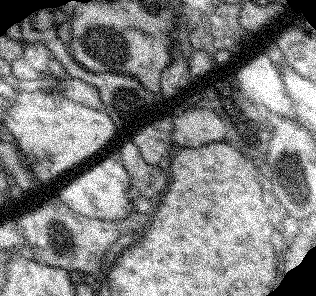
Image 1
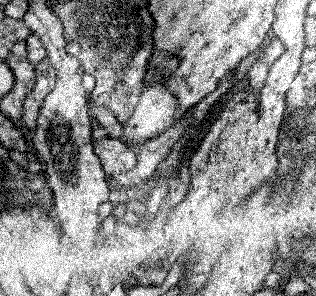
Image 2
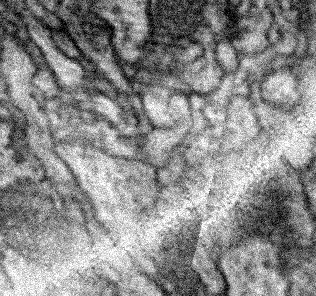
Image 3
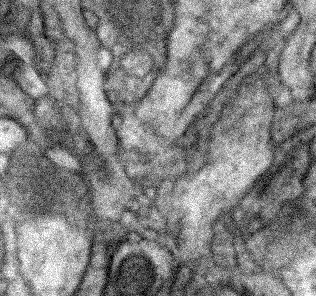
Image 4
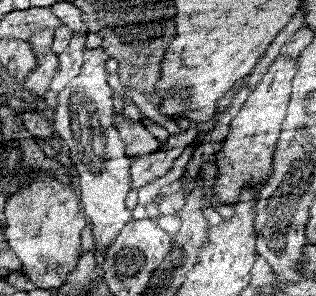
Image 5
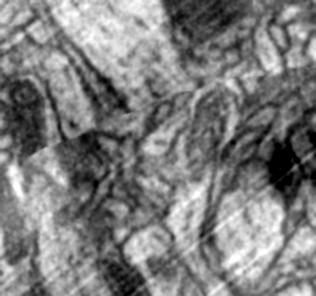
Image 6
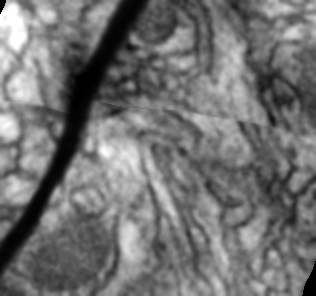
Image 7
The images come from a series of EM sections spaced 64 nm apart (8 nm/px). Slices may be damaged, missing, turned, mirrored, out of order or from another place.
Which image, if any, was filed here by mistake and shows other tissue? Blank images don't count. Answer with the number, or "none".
1

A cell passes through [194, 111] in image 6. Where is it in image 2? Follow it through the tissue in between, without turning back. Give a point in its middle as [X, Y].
[79, 186]

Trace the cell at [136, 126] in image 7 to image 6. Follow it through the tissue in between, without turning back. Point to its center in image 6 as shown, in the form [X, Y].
[159, 142]

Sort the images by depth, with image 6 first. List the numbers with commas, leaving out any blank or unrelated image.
6, 5, 2, 4, 7, 3

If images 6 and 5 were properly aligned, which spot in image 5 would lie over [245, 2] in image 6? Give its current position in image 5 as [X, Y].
[94, 8]

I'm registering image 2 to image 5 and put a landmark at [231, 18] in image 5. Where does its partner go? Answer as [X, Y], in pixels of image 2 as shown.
[205, 31]

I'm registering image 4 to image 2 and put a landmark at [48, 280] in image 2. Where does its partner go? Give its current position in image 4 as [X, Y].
[57, 287]

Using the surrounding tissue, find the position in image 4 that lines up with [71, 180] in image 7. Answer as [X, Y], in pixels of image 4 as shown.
[116, 77]

